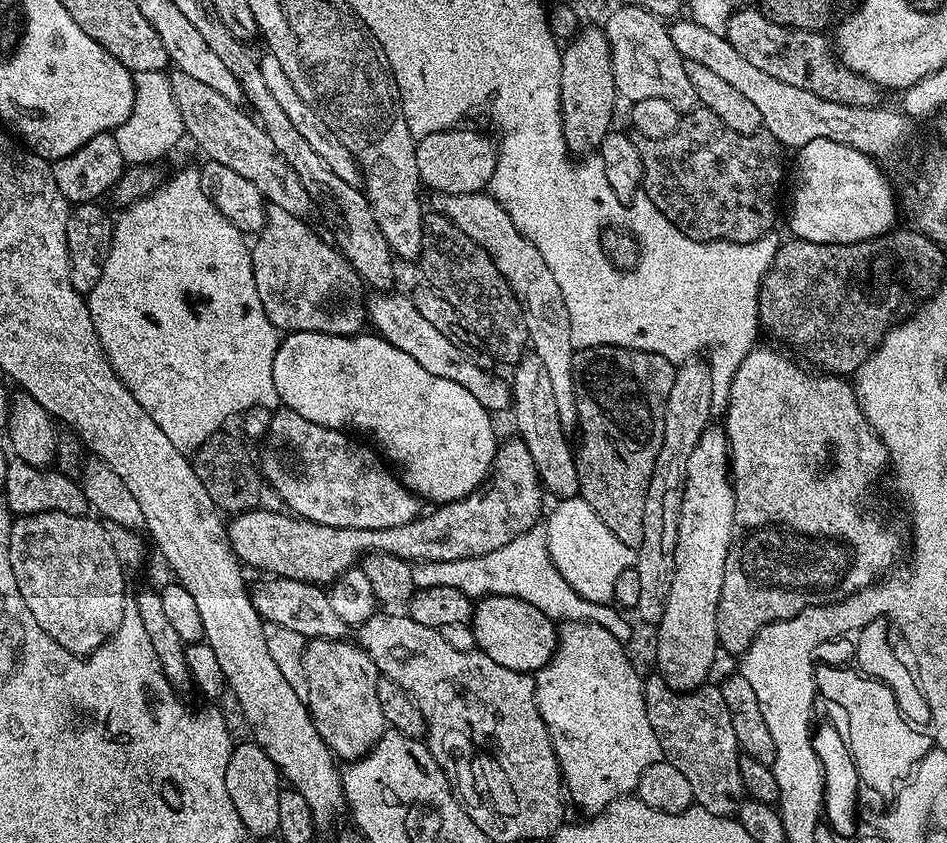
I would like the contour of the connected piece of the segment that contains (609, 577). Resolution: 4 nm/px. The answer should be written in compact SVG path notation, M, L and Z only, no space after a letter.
M580 497L560 500L557 505L544 524L551 560L580 597L599 604L609 603L620 574L635 565L635 549L620 542Z

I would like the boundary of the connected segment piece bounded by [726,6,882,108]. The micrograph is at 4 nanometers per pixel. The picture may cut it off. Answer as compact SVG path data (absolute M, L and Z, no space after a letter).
M756 6L737 8L728 20L728 41L758 70L766 70L770 78L778 78L781 82L790 82L790 86L802 86L802 90L810 90L810 94L818 94L818 98L826 98L830 102L838 102L842 106L862 106L870 108L881 103L881 89L862 78L854 70L850 70L836 55L833 45L824 37L823 31L804 31L788 28L786 25L775 25L766 18Z

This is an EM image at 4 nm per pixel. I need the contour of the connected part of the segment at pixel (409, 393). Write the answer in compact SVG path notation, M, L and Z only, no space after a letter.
M321 332L287 333L281 339L278 350L274 354L274 386L278 390L281 405L287 411L302 414L302 418L306 418L318 426L347 430L349 433L359 434L361 437L369 436L373 440L371 443L382 453L383 459L398 473L398 479L421 501L433 500L431 503L439 506L466 498L488 479L488 474L491 472L496 458L498 439L496 440L496 432L492 429L493 417L488 409L482 406L482 402L478 402L478 398L474 398L474 394L470 394L470 390L458 386L458 382L450 382L450 378L438 378L438 374L430 374L430 370L418 366L418 362L414 362L414 358L410 358L410 354L402 354L402 350L398 350L398 346L390 346L390 342L386 342L375 334L364 335L331 336Z

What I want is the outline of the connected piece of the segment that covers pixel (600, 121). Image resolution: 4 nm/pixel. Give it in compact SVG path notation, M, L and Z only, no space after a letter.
M581 27L563 45L562 78L560 79L560 113L564 123L564 137L572 154L592 154L597 151L608 132L613 131L612 115L616 112L618 93L614 86L612 47L603 27Z

